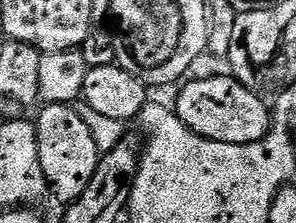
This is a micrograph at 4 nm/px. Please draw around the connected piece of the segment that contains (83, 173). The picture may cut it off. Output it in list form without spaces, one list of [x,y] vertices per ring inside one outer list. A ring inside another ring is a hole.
[[[46,104],[36,117],[40,166],[43,168],[46,187],[63,205],[69,206],[84,190],[100,159],[100,149],[90,127],[84,122],[81,111],[70,104]]]

